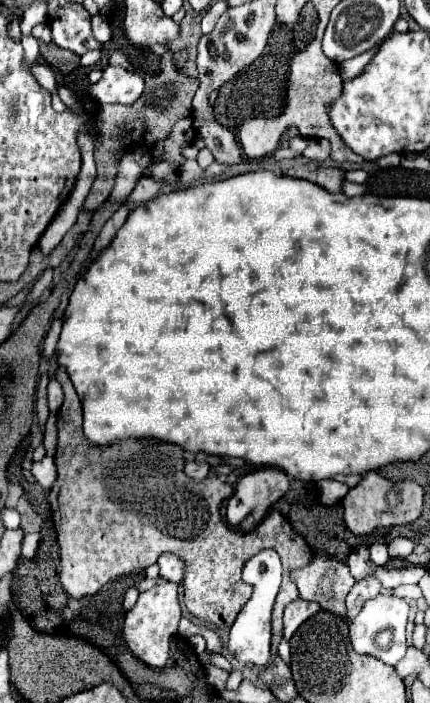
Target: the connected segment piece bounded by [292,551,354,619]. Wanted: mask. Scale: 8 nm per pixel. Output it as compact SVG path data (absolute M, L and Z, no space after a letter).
M320 551L310 565L292 571L292 581L300 591L300 599L314 601L322 611L346 619L344 599L354 585L348 565L342 565L330 559L328 553Z

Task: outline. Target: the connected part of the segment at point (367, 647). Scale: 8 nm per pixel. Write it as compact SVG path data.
M403 586L393 589L393 595L378 595L370 601L364 603L362 611L358 617L354 617L354 621L350 621L350 641L356 653L362 655L372 655L380 661L384 661L386 665L396 665L404 653L406 653L406 623L408 623L408 603L404 599L397 596L403 595L401 592Z

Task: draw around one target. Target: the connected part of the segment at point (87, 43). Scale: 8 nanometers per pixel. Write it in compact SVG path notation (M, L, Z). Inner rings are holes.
M68 3L64 7L58 7L48 21L52 41L58 47L68 49L76 55L82 55L90 49L100 49L102 45L92 35L90 19L90 13L80 3Z

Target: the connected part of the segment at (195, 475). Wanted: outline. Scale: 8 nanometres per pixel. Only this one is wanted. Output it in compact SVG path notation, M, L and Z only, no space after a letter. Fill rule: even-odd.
M188 461L186 463L186 467L184 467L184 471L186 471L186 475L188 477L192 477L192 479L204 479L206 475L208 475L208 471L210 471L210 465L208 463L198 463L198 461Z

